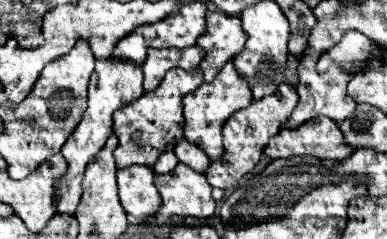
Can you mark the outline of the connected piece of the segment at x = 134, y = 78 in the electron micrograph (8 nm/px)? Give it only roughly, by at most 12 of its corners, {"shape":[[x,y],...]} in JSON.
{"shape":[[95,58],[87,110],[63,144],[57,214],[75,214],[87,162],[113,132],[113,112],[143,94],[143,70]]}

